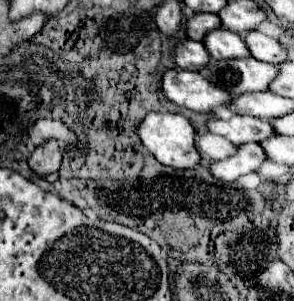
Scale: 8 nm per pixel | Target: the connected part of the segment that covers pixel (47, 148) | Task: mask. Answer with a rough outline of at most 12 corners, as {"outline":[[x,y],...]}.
{"outline":[[55,138],[37,146],[29,166],[39,176],[57,172],[61,166]]}

